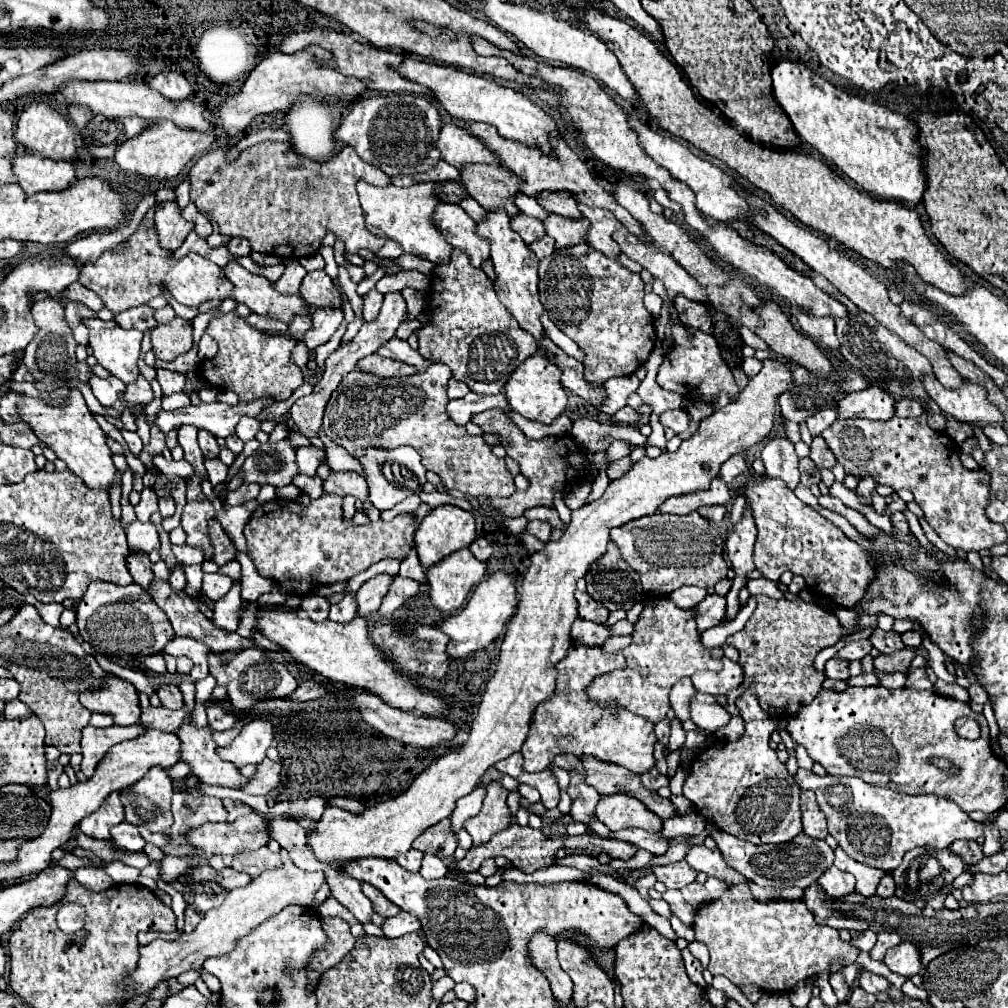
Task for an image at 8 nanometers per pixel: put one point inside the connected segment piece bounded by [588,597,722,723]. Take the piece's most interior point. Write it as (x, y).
(665, 647)

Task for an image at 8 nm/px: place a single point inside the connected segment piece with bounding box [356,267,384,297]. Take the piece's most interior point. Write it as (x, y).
(370, 283)

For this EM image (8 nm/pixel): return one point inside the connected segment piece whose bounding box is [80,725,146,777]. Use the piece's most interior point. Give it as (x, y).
(95, 742)

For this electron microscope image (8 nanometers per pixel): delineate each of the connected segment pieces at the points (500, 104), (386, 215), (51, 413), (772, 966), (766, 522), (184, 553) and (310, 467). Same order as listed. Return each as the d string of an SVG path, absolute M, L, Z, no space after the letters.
M404 57L404 61L396 67L396 71L408 79L414 81L422 87L430 89L430 97L440 103L452 117L462 119L462 121L482 121L490 123L498 129L498 133L506 139L522 141L526 145L536 145L544 153L550 153L550 135L560 137L556 131L554 119L544 113L540 107L536 107L524 93L514 91L512 87L504 87L492 79L478 77L474 73L464 73L458 67L452 65L438 65L414 57Z
M358 181L356 189L358 189L360 205L364 209L366 227L372 235L396 241L404 253L418 255L436 265L448 263L452 249L448 249L448 245L444 245L444 237L440 237L440 231L430 221L432 209L440 203L432 195L430 183L414 183L410 187L394 187L394 185L374 187L374 185L368 185L366 181Z
M78 389L70 391L68 401L64 405L48 405L44 399L22 399L18 401L18 417L30 425L30 429L38 435L38 439L48 445L58 459L66 463L66 467L78 475L92 489L110 489L112 479L116 475L116 467L112 463L112 451L106 445L106 435L92 417L86 401Z
M742 891L732 897L732 901L712 901L702 905L696 911L694 925L696 941L702 941L710 951L710 973L712 975L724 975L734 985L758 985L762 991L778 991L786 993L790 991L798 981L810 979L822 971L828 969L832 959L844 959L846 965L854 963L858 949L854 949L850 943L844 943L838 937L836 929L828 929L824 925L816 925L812 913L803 901L775 900L768 903L760 903L752 897L744 897Z
M762 477L758 481L748 481L748 487L744 483L738 491L746 495L758 527L754 565L766 579L778 583L784 571L792 571L806 579L806 585L814 595L830 599L842 607L852 607L864 597L874 567L870 555L858 543L850 541L838 527L812 507L804 505L794 491L784 489L776 479Z
M180 545L176 549L172 549L172 553L176 555L180 565L196 565L204 561L204 555L200 553L200 549L188 549L188 545Z
M300 447L296 451L296 459L298 459L298 469L304 475L316 475L316 469L326 461L326 451L324 447Z

